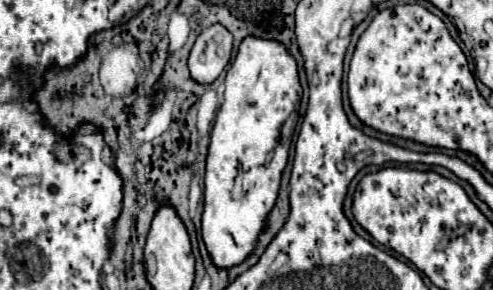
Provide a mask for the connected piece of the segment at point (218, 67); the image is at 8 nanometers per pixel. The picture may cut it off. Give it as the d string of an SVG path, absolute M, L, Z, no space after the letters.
M211 24L205 28L197 36L189 55L189 72L193 80L211 84L229 64L231 48L233 36L225 26Z

